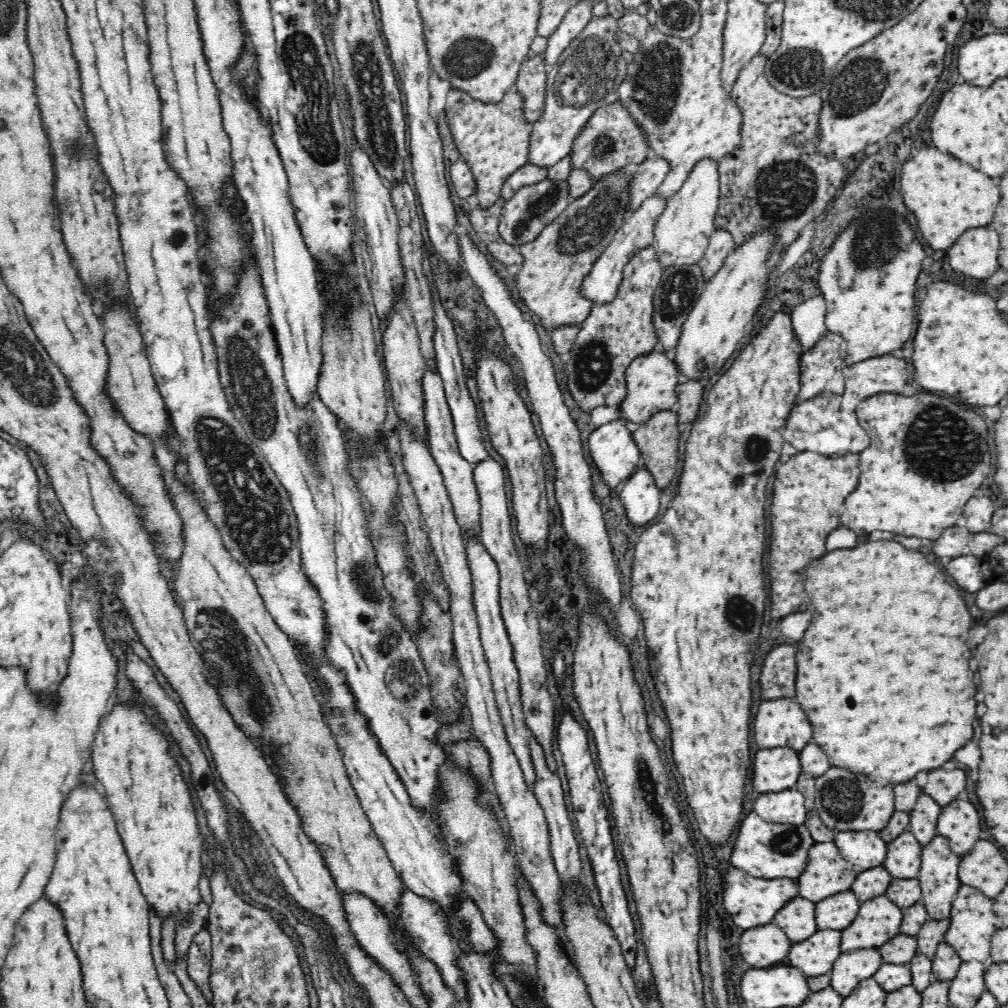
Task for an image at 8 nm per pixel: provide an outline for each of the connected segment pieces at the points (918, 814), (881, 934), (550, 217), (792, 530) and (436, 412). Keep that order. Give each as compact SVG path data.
M922 794L910 812L910 831L921 845L926 845L937 834L937 824L940 815L940 805L933 798Z
M885 894L862 902L854 922L841 930L840 950L877 949L900 933L901 924L901 908Z
M541 180L533 185L519 188L502 207L498 233L502 241L512 246L521 247L534 242L546 226L552 224L568 207L568 181Z
M810 452L794 454L788 462L784 462L776 474L774 480L774 500L770 508L772 516L772 542L770 542L770 596L774 602L774 612L784 614L772 614L774 618L788 616L794 606L800 608L804 604L804 598L792 598L802 596L802 572L808 566L812 558L818 558L826 552L824 540L830 530L838 528L838 510L844 498L854 492L860 478L858 468L858 454L842 454L842 456L820 456Z
M426 368L425 377L423 382L423 395L425 398L425 423L427 426L427 440L429 443L430 455L434 457L440 473L442 473L442 479L446 491L448 491L448 497L450 497L450 503L452 503L452 510L454 511L454 517L462 537L464 537L464 544L467 545L468 541L475 541L481 538L481 502L477 491L477 486L474 483L473 470L474 465L464 460L460 453L458 453L458 443L456 443L456 437L454 437L454 425L452 425L452 413L450 413L450 407L446 403L446 397L444 396L444 387L442 387L442 379L437 371L430 371Z

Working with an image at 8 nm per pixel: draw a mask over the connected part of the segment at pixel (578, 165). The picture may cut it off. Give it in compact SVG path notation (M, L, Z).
M618 101L601 106L592 112L588 122L582 126L582 130L572 142L572 148L568 154L570 172L586 171L592 179L592 184L601 181L606 175L620 168L632 164L638 165L647 158L649 158L648 143L644 139L644 133Z

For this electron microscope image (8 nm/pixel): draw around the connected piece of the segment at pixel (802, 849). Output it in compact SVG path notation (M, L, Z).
M754 810L745 814L739 826L739 834L730 853L730 864L734 868L746 871L756 878L765 879L796 879L802 874L808 862L808 850L815 842L806 826L795 826L792 823L768 823Z

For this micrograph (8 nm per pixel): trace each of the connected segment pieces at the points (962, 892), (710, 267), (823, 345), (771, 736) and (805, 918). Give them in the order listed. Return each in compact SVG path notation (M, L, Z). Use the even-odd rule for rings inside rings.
M961 885L951 906L950 924L948 930L944 932L943 940L958 953L964 962L984 962L991 956L991 938L998 929L996 916L992 910L992 900L970 885Z
M714 232L709 239L709 244L704 252L702 260L697 266L704 277L704 282L708 282L724 266L725 258L734 249L733 237L728 232Z
M826 332L816 345L803 350L799 364L798 401L808 400L824 390L836 395L845 392L840 344L842 338L838 334Z
M794 698L762 702L752 730L758 748L788 746L802 750L812 740L812 724Z
M796 896L778 910L773 922L786 933L791 942L802 942L819 929L814 922L814 906L814 902Z

